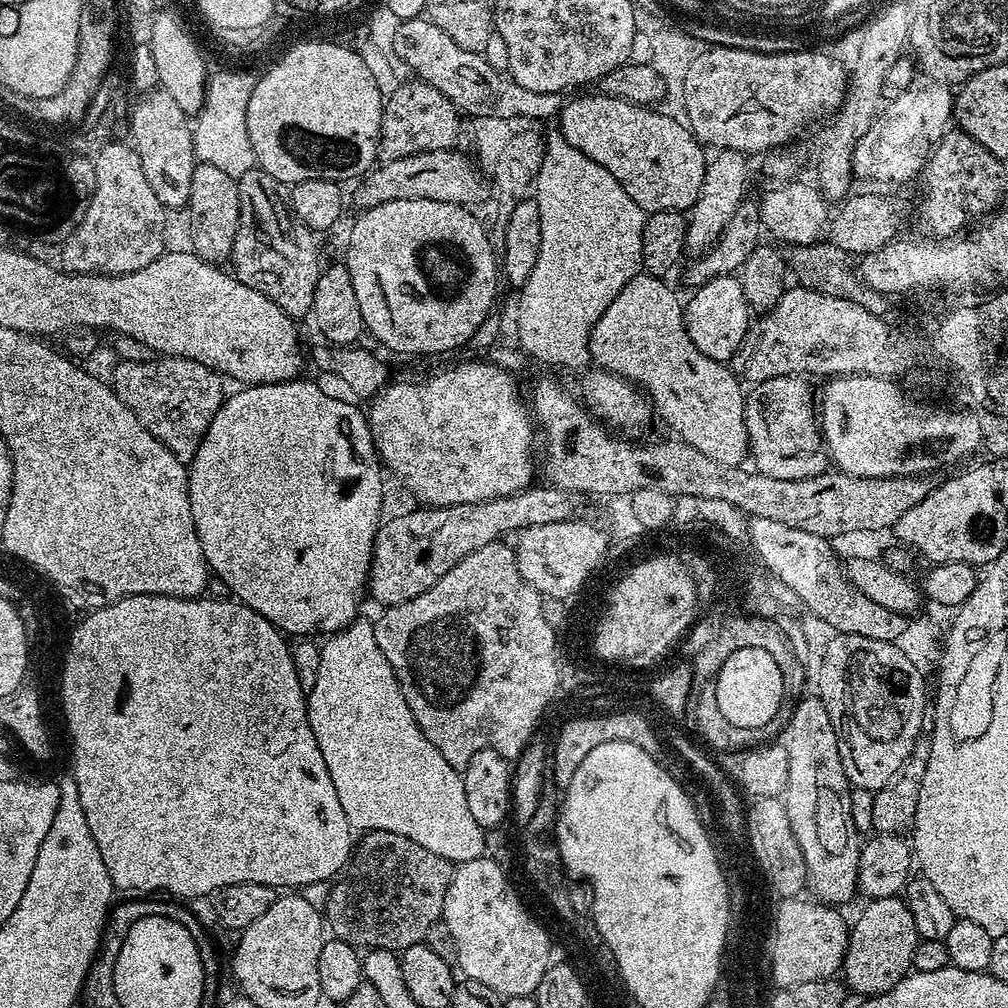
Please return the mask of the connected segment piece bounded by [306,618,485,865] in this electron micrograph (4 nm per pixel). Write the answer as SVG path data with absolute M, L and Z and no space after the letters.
M357 618L348 627L340 632L329 635L328 641L323 641L320 649L320 661L318 662L318 678L314 682L314 690L307 693L308 701L308 721L310 730L314 730L314 738L318 742L318 750L322 750L322 758L326 761L326 770L330 770L330 782L334 782L334 790L338 790L338 802L342 802L342 814L346 814L348 823L353 829L373 832L374 830L390 830L394 834L402 834L402 838L410 838L410 842L418 842L418 846L426 846L433 854L438 854L442 858L451 860L453 865L465 864L474 858L485 855L484 835L485 829L474 822L470 814L470 806L466 806L466 790L464 789L463 775L422 734L422 730L416 724L414 714L410 706L406 706L406 698L402 698L402 686L398 686L398 678L386 662L386 654L378 650L378 642L374 638L374 623L371 619L363 620Z

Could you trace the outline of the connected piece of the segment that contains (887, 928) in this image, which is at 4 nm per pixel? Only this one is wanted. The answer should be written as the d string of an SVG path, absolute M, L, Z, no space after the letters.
M900 896L878 898L867 901L863 906L865 908L861 910L860 917L857 918L856 924L854 920L848 933L848 949L844 955L842 980L851 991L853 988L857 992L857 997L867 998L890 990L900 979L913 971L914 950L920 943L921 936L916 932L914 915L904 898Z

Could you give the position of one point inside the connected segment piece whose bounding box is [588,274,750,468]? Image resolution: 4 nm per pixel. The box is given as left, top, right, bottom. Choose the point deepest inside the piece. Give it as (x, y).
(641, 336)

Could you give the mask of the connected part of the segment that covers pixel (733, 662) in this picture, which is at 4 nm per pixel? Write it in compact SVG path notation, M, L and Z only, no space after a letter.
M751 646L738 649L726 658L714 675L718 710L726 721L742 727L766 727L770 718L779 713L779 706L786 700L786 685L778 662L766 652Z

